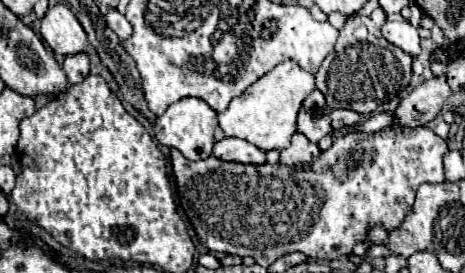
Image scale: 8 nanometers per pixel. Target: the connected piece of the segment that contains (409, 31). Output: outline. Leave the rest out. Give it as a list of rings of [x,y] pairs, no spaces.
[[[387,19],[387,23],[383,25],[383,35],[389,43],[401,47],[405,53],[409,53],[411,57],[417,57],[421,53],[421,45],[419,45],[419,31],[417,27],[413,27],[409,21],[401,19]]]

